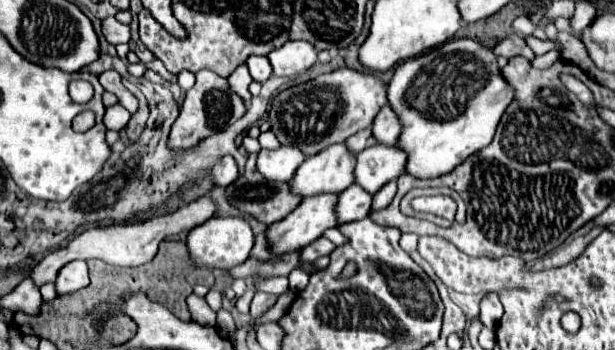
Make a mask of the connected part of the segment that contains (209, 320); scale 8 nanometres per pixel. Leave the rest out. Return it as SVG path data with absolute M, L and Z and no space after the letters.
M191 294L187 298L187 306L189 306L189 312L191 312L191 318L199 324L207 324L207 326L215 326L215 312L205 304L203 298Z

